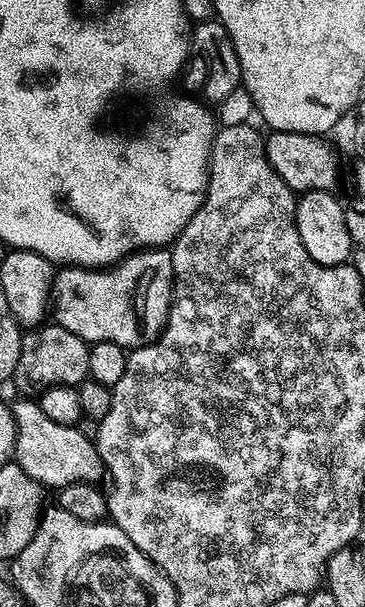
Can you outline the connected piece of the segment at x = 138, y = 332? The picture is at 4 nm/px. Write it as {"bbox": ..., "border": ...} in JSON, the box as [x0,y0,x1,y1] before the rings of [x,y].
{"bbox":[53,249,175,349],"border":[[[144,249],[106,269],[64,266],[53,284],[53,319],[87,344],[109,341],[125,349],[158,339],[167,323],[175,274],[167,249]]]}

